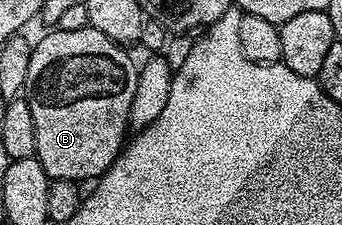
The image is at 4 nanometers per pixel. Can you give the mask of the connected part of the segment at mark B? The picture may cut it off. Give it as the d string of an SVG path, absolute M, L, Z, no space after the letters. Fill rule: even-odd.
M84 26L78 30L62 30L53 28L46 38L41 38L35 42L33 51L31 52L31 64L27 64L27 80L25 81L25 89L23 97L31 108L31 118L35 120L35 148L37 153L35 157L39 160L39 164L43 164L43 168L47 172L50 180L58 178L59 180L71 180L78 184L85 184L85 181L96 180L105 174L111 164L121 153L126 141L127 133L130 129L129 113L131 112L131 99L135 96L135 84L137 83L138 63L129 59L130 51L122 48L113 42L107 36L103 36L103 32L94 30L92 26Z

